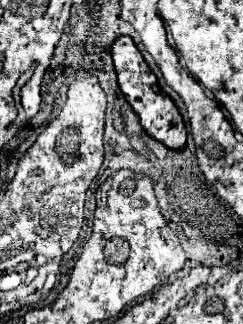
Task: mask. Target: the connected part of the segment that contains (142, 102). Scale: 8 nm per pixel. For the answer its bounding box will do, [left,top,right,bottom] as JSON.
[112,36,186,150]

